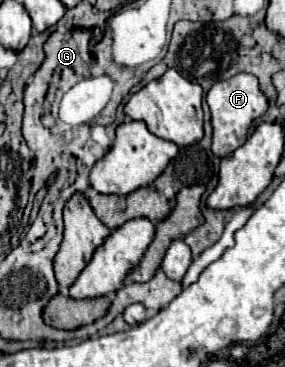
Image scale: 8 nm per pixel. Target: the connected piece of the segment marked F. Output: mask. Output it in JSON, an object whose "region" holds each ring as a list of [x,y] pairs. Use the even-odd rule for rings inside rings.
{"region":[[[239,73],[227,81],[215,83],[207,93],[207,103],[211,109],[211,127],[213,127],[211,151],[219,159],[231,157],[233,151],[247,141],[251,123],[263,117],[265,111],[269,109],[269,99],[263,93],[263,89],[259,87],[257,77],[251,73]]]}

